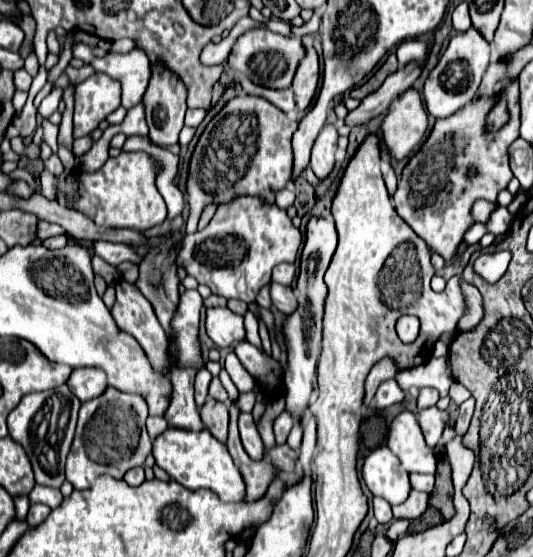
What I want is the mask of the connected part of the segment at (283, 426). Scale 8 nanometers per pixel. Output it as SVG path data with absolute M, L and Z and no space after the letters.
M283 411L277 419L275 419L275 437L277 437L277 443L285 443L287 441L287 435L293 427L293 417L289 411Z

